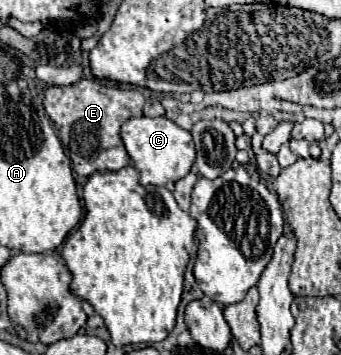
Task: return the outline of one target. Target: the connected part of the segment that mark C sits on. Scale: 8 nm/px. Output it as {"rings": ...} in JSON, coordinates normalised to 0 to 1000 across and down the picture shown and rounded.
{"rings":[[[378,332],[355,355],[355,394],[367,406],[367,423],[378,445],[390,451],[390,468],[408,479],[413,501],[408,513],[419,524],[496,524],[501,513],[531,507],[572,456],[572,411],[560,394],[560,377],[537,361],[525,361],[496,332]]]}

